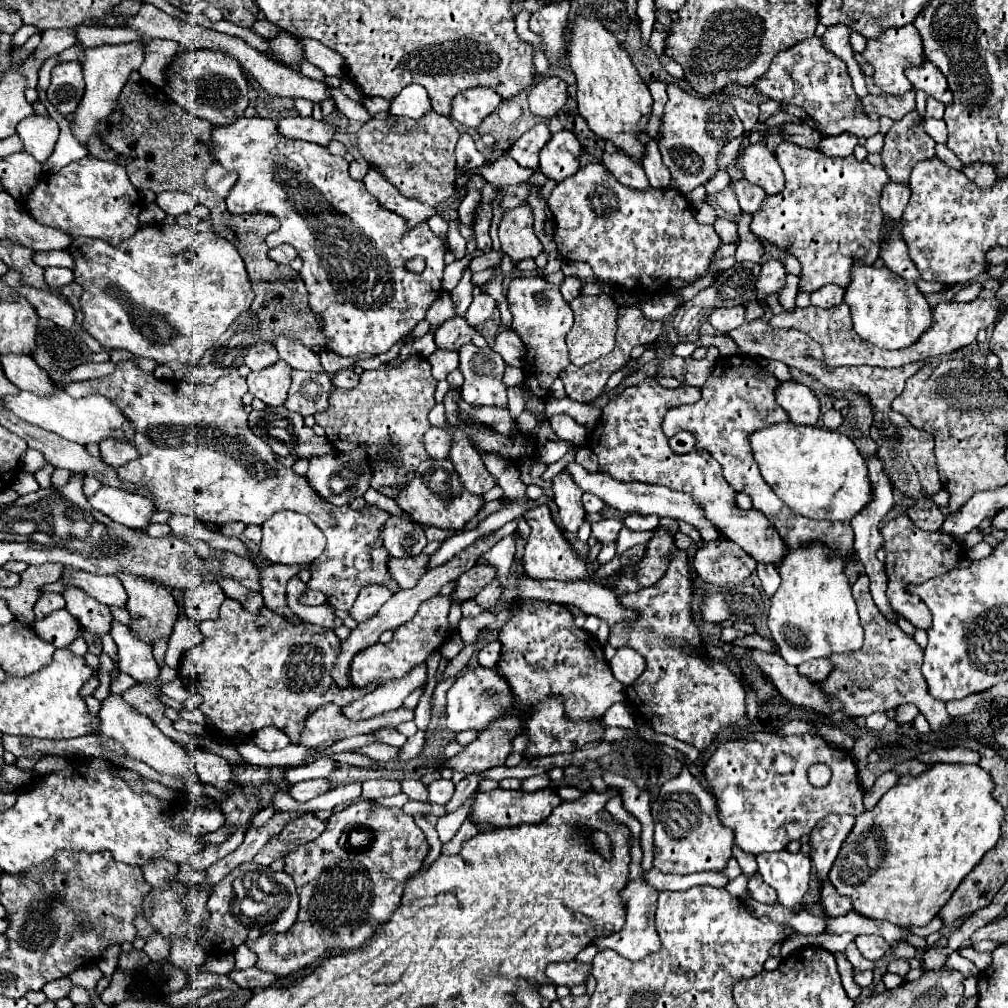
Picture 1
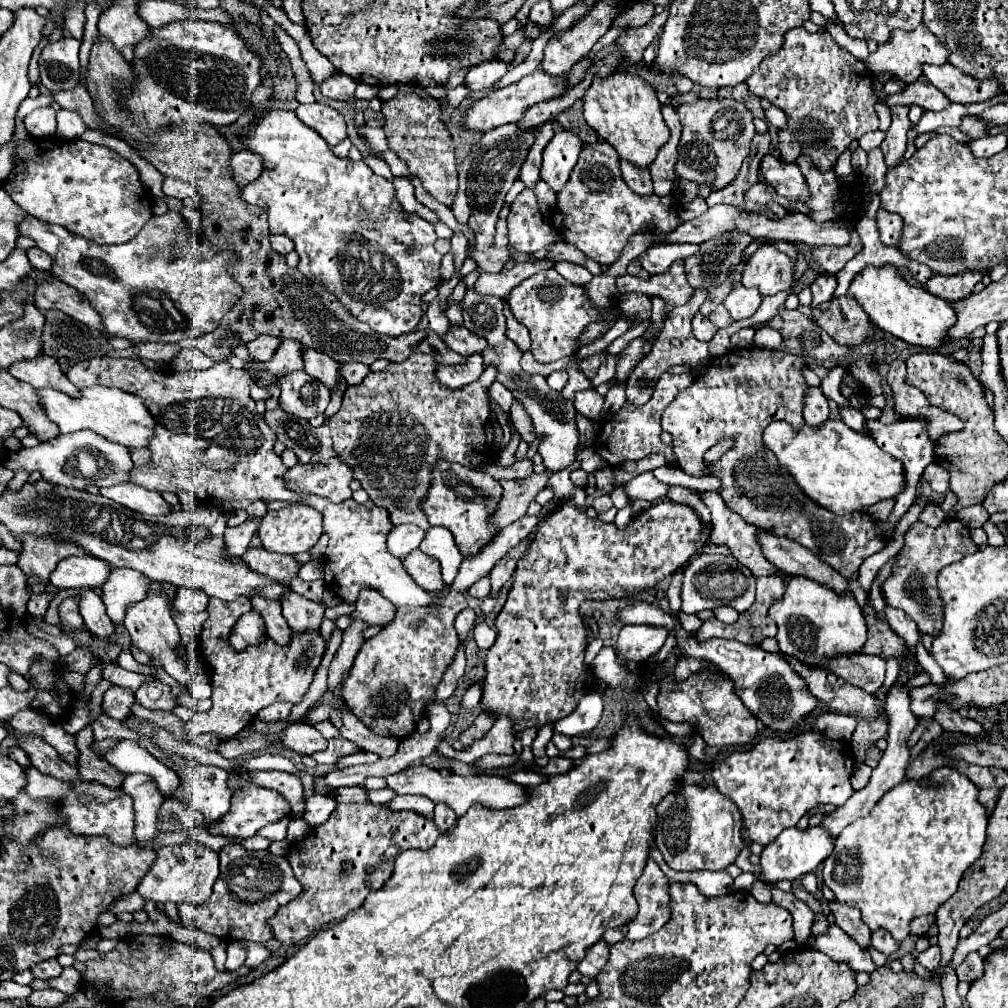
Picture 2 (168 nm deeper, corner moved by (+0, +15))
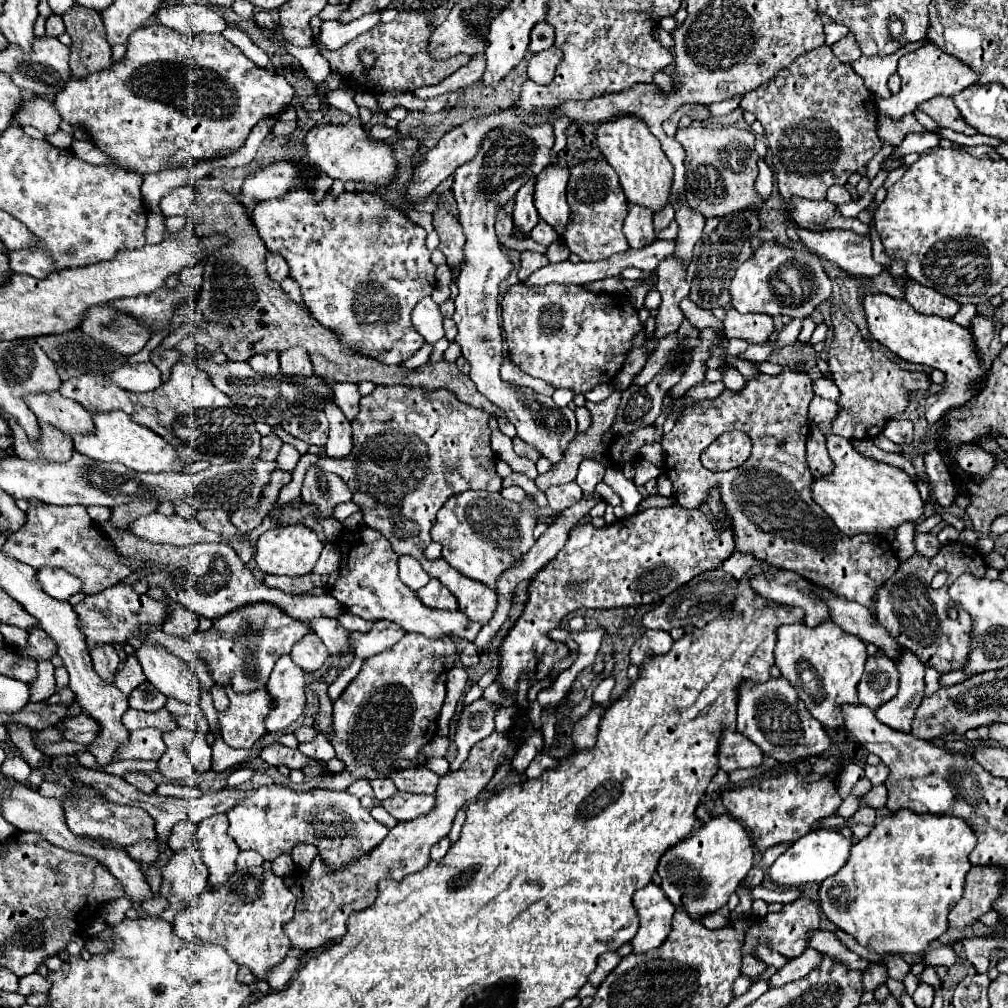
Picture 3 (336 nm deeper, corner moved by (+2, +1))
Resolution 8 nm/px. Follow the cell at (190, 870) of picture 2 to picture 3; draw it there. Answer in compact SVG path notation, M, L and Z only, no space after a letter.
M190 838L180 852L172 854L160 874L170 880L174 896L178 896L188 906L196 902L196 898L206 888L204 882L208 882L208 870L204 870L204 862L194 844L194 838Z

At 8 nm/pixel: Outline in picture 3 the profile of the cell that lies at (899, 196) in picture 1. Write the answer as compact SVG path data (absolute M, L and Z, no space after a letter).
M928 42L926 46L922 46L910 54L904 54L898 62L898 74L902 78L902 90L894 98L879 98L875 101L878 112L880 110L882 114L890 116L892 120L898 120L908 112L914 112L916 106L924 100L930 100L938 94L954 96L954 94L962 92L964 88L978 82L978 76L970 66L966 66L962 60L942 52L938 46L932 46L932 42Z

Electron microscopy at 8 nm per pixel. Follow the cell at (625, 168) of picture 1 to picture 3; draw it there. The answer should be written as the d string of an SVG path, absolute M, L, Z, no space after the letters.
M632 206L624 220L624 236L628 238L630 248L644 248L656 240L652 212L644 210L644 206Z

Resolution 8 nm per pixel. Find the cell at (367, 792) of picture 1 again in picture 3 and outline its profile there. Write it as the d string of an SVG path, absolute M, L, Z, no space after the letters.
M398 792L392 798L384 800L382 806L400 822L414 820L418 816L424 816L432 810L434 796L428 794L412 794L412 792Z

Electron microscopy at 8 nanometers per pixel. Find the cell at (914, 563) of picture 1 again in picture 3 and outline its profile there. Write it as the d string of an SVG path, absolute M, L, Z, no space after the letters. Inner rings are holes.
M962 542L942 546L938 558L932 560L914 554L910 560L900 564L896 574L890 580L886 580L884 586L880 586L876 602L876 620L884 628L888 628L888 632L902 646L912 650L924 666L930 666L940 674L960 670L962 666L966 666L970 654L972 620L966 610L962 610L962 618L956 620L948 618L946 610L952 606L948 588L960 574L972 574L976 578L982 578L984 572L986 564L982 560L982 554L976 548L966 546ZM938 572L946 572L948 580L940 590L932 590L930 582Z

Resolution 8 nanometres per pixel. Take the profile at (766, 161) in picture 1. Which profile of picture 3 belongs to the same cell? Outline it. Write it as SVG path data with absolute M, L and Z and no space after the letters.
M796 198L796 208L792 208L792 218L796 218L796 224L806 230L852 230L858 234L868 234L868 226L862 224L858 218L844 218L838 208L824 200L824 202L800 202Z

